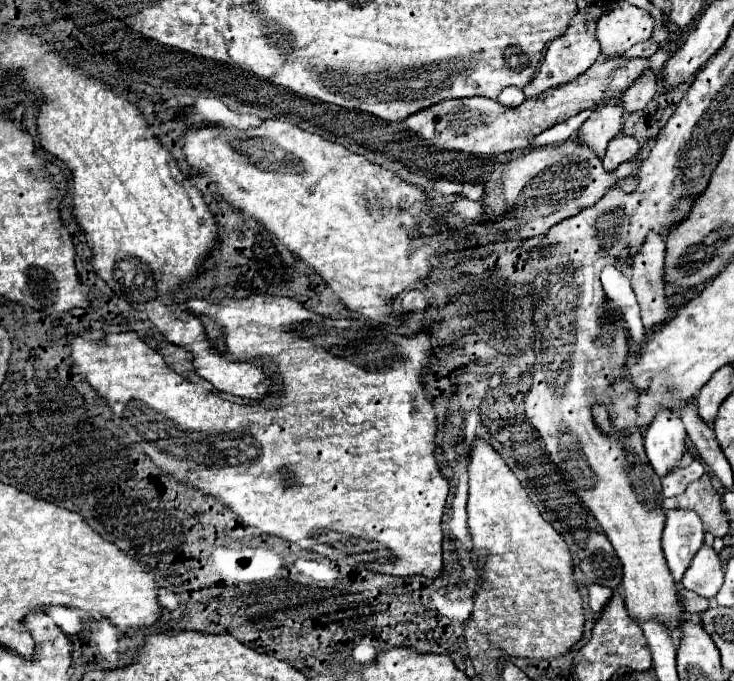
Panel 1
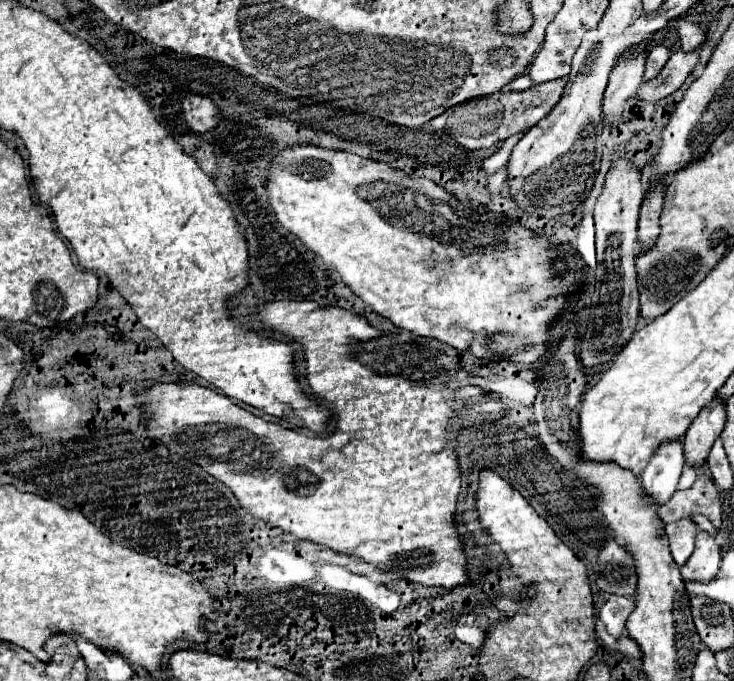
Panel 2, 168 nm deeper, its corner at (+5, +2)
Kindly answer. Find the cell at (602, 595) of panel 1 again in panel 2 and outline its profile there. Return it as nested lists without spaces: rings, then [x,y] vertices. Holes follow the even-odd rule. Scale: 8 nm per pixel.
[[[610,595],[610,599],[604,603],[600,609],[600,621],[606,625],[608,633],[614,639],[620,639],[626,627],[626,619],[630,611],[634,609],[634,599],[630,597],[620,597],[620,595]]]

